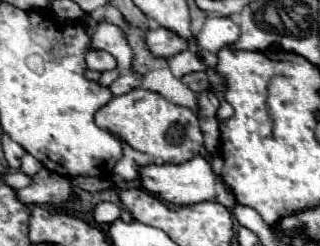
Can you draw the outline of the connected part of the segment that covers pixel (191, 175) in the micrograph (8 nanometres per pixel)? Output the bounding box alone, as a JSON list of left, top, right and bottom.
[139,157,235,209]

